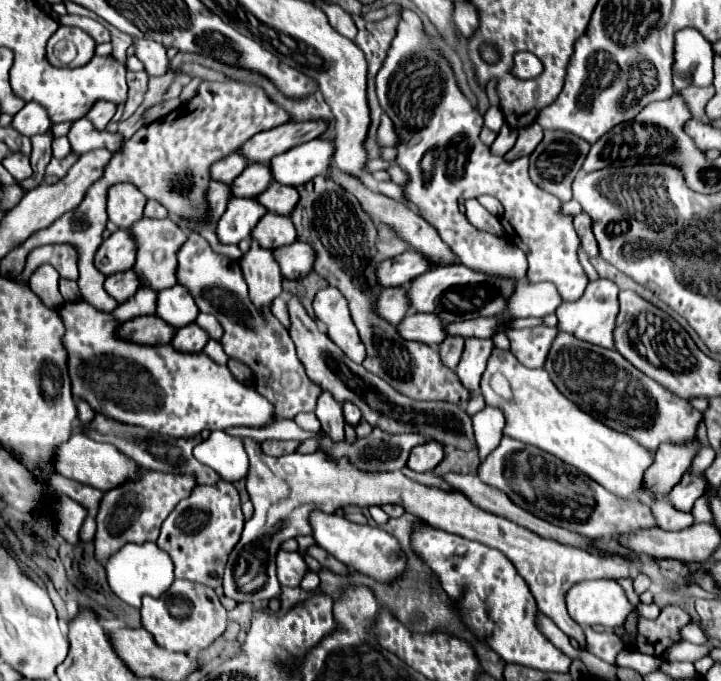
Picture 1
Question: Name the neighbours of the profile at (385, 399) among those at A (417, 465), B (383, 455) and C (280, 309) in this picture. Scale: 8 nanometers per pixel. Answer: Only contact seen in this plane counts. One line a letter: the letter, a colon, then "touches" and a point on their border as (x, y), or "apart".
A: touches (437, 442)
B: touches (401, 433)
C: touches (288, 312)

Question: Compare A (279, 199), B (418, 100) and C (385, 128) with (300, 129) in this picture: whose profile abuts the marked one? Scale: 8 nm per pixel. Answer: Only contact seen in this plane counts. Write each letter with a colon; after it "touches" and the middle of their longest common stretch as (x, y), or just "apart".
A: apart
B: apart
C: apart

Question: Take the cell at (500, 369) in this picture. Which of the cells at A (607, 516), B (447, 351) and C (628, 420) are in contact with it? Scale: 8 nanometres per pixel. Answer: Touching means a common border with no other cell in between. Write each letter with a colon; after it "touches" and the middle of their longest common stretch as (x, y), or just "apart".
A: touches (571, 466)
B: apart
C: touches (593, 416)

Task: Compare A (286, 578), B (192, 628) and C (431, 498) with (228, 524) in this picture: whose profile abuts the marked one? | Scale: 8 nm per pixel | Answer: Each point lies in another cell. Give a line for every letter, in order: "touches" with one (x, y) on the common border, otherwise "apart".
A: apart
B: touches (195, 581)
C: touches (230, 553)

